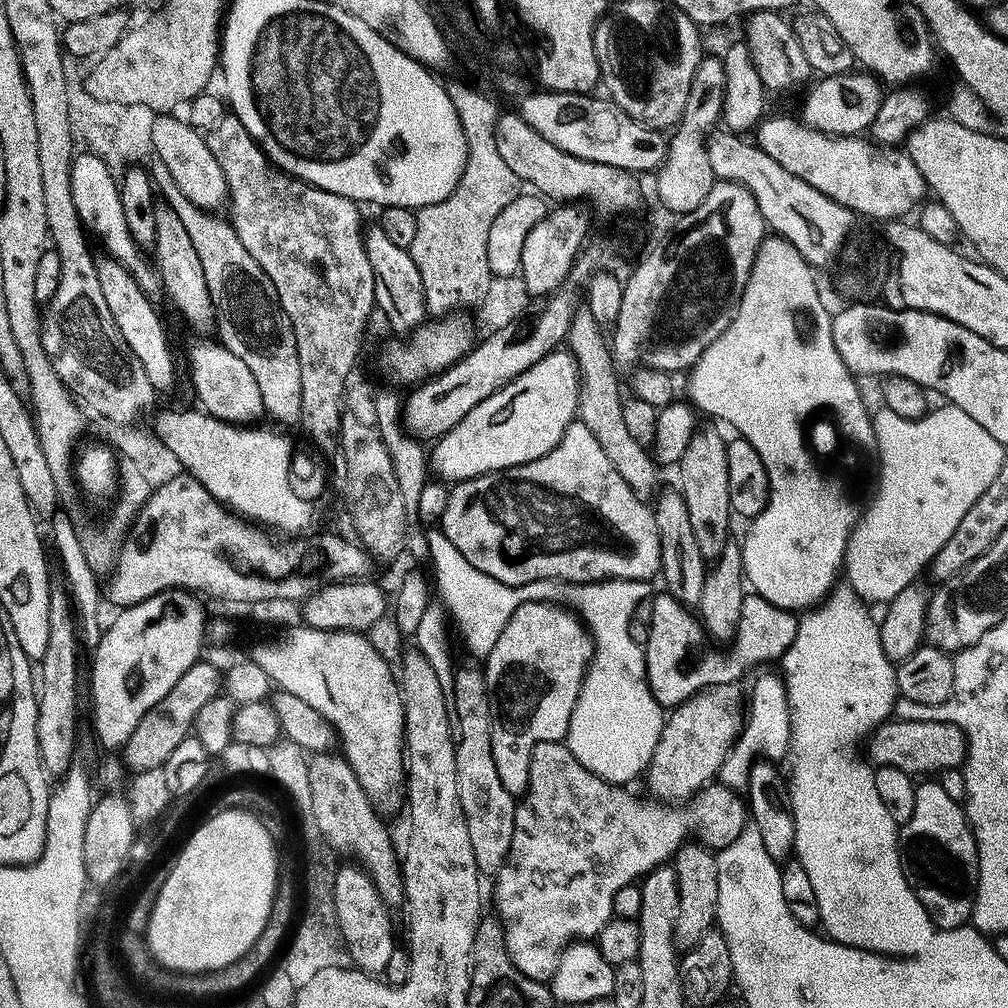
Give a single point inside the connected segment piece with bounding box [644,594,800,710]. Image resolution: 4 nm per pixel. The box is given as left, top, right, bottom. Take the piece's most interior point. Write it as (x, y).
(678, 672)

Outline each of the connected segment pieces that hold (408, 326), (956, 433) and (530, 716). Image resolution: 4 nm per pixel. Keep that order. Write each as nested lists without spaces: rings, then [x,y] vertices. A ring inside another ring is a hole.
[[[379,226],[369,227],[364,237],[366,258],[370,258],[370,267],[374,269],[376,279],[376,307],[388,319],[388,324],[397,332],[397,337],[408,338],[419,328],[423,328],[429,319],[426,306],[426,290],[422,286],[422,274],[414,266],[411,251],[394,246],[385,231]]]
[[[943,406],[937,410],[929,411],[927,416],[920,420],[907,420],[906,418],[898,418],[898,414],[887,410],[880,410],[875,413],[876,437],[878,438],[878,460],[880,460],[880,493],[876,496],[876,501],[872,505],[867,505],[866,511],[860,517],[860,523],[856,529],[852,531],[852,537],[848,543],[848,554],[846,557],[846,580],[847,583],[860,595],[860,599],[869,606],[882,604],[888,606],[893,600],[901,599],[905,595],[904,592],[920,575],[925,575],[926,569],[931,565],[932,559],[940,553],[942,546],[946,546],[946,542],[950,542],[950,538],[954,538],[954,534],[958,530],[958,526],[962,526],[962,518],[966,518],[966,514],[978,502],[978,498],[982,498],[982,494],[986,494],[986,490],[990,490],[990,486],[994,486],[994,482],[998,478],[998,474],[1002,470],[1002,466],[1006,463],[1006,449],[999,444],[997,439],[990,436],[989,431],[984,430],[982,426],[974,422],[969,414],[964,410],[960,410],[953,406]]]
[[[541,602],[523,604],[510,618],[506,630],[502,630],[498,646],[494,646],[494,650],[487,656],[488,669],[482,672],[482,679],[488,684],[494,763],[498,765],[502,786],[506,786],[512,796],[520,798],[528,791],[534,746],[542,742],[559,744],[567,741],[570,722],[574,718],[584,680],[588,676],[588,665],[592,663],[593,651],[591,635],[579,615],[573,614],[567,607]]]

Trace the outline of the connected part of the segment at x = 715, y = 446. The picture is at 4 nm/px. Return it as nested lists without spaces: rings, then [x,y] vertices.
[[[714,430],[697,431],[678,465],[680,492],[687,504],[690,524],[697,528],[726,526],[732,519],[727,445],[727,441]]]

